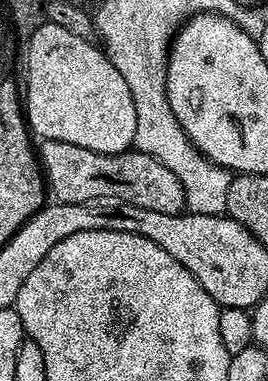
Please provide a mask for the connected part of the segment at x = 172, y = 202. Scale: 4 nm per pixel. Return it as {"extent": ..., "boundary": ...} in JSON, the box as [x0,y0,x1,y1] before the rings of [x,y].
{"extent":[37,140,186,216],"boundary":[[[43,140],[37,155],[43,169],[46,187],[58,203],[89,202],[89,198],[117,198],[145,210],[157,210],[170,216],[180,215],[186,209],[185,190],[177,182],[177,174],[144,152],[128,150],[117,154],[101,154],[73,146],[73,142]]]}

